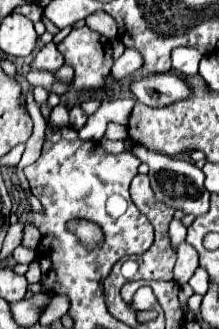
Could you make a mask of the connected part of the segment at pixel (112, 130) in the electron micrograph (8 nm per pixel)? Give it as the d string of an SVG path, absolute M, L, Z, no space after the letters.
M109 124L109 126L107 126L105 138L109 138L109 140L127 140L127 136L129 136L127 128L123 128L123 126L119 126L119 124Z

